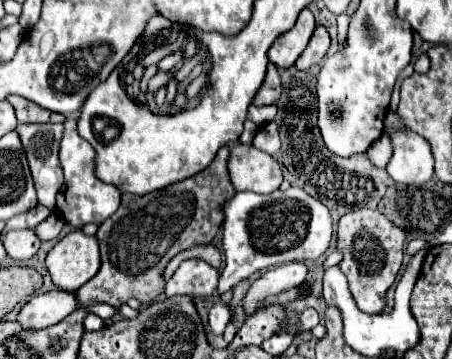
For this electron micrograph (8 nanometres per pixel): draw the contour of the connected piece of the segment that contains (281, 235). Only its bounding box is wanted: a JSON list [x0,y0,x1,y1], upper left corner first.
[218,186,332,294]

